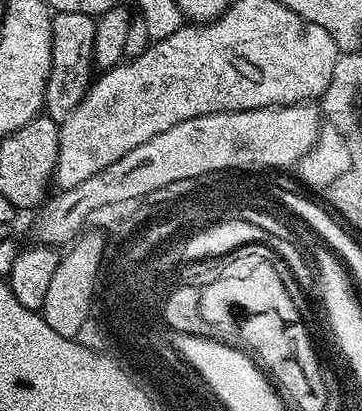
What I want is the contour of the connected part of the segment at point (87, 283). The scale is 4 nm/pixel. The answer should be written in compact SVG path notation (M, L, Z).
M87 232L79 233L72 245L58 260L58 267L52 276L48 296L44 296L44 304L40 311L42 319L52 328L52 332L60 332L60 336L70 338L80 333L80 326L86 318L91 317L92 303L96 298L96 287L100 282L100 271L103 265L98 261L98 252L101 242L97 236Z

